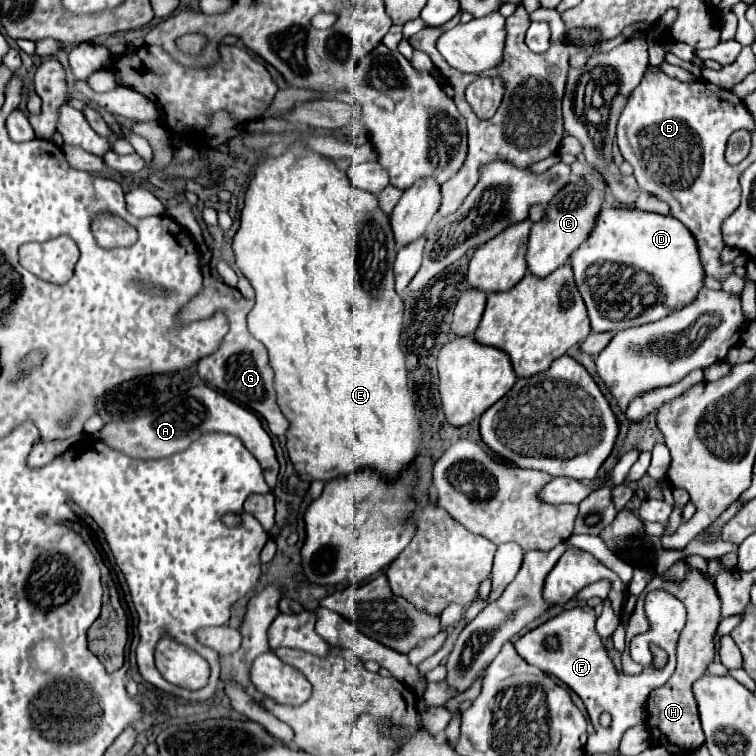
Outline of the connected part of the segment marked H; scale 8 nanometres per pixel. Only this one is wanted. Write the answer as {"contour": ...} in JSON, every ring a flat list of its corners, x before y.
{"contour":[[689,569,685,573,685,577,681,581,669,581,663,579,659,575,655,575,655,579,649,581,649,585,645,587,645,591,639,597,629,595,625,601,625,607,621,611,621,625,625,627,626,648,621,656,622,671,628,675,637,675,642,672,642,666,634,662,629,653,629,644,633,637,641,633,641,629,649,629,649,621,645,615,645,597,649,591,653,589,667,589,671,591,679,601,683,601,683,605,687,607,687,623,679,635,679,647,677,647,677,669,671,675,671,679,651,691,649,699,647,699,647,725,651,729,651,739,655,745,655,729,657,727,661,731,661,735,673,743,677,747,679,753,693,753,697,751,703,743,705,743,705,735,701,729,701,721,699,721,699,711,697,711,697,699,693,695,693,683,697,679,701,679,707,673,707,667,713,663,715,659,715,635,717,635,717,627,721,623,721,599,715,591,715,583,709,577,709,573,701,573,699,569]]}

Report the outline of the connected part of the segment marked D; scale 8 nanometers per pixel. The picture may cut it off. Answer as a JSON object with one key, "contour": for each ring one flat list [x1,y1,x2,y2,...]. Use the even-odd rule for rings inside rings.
{"contour":[[605,207,599,215,599,223,597,223,595,231,591,233,591,239,587,239,587,243,583,243,583,247,579,247,579,251,575,251,575,255,571,255,571,265,573,265,575,283,585,301,587,311,589,311,591,327,595,333,603,333,603,331,615,333,615,331,621,331,627,327,659,321,659,319,671,315,673,311,681,311,705,287,705,269,699,259,699,247,695,245,691,231,671,215,647,213,641,209],[591,263,627,263,629,267,647,271,655,279,655,283,659,283,655,301,659,299,659,293,663,291,663,303,655,303,655,307,651,307,651,311,645,311,645,307,649,307,653,303,643,303,641,299,637,301,637,295,635,295,635,297,631,297,631,303,623,301,623,309,627,309,627,311,621,311,621,299,617,299,617,301,609,299,613,303,601,303,601,299,595,297,599,303,597,305,593,299,593,293,586,283,585,271,587,271,587,267,591,267]]}

